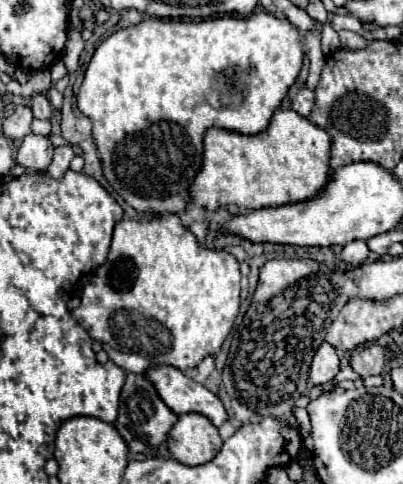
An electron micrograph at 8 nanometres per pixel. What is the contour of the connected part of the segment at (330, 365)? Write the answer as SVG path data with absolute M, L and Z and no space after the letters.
M322 343L318 347L318 351L314 353L310 371L308 371L308 379L312 385L324 385L328 381L332 381L332 377L340 371L340 359L336 349L330 343Z

